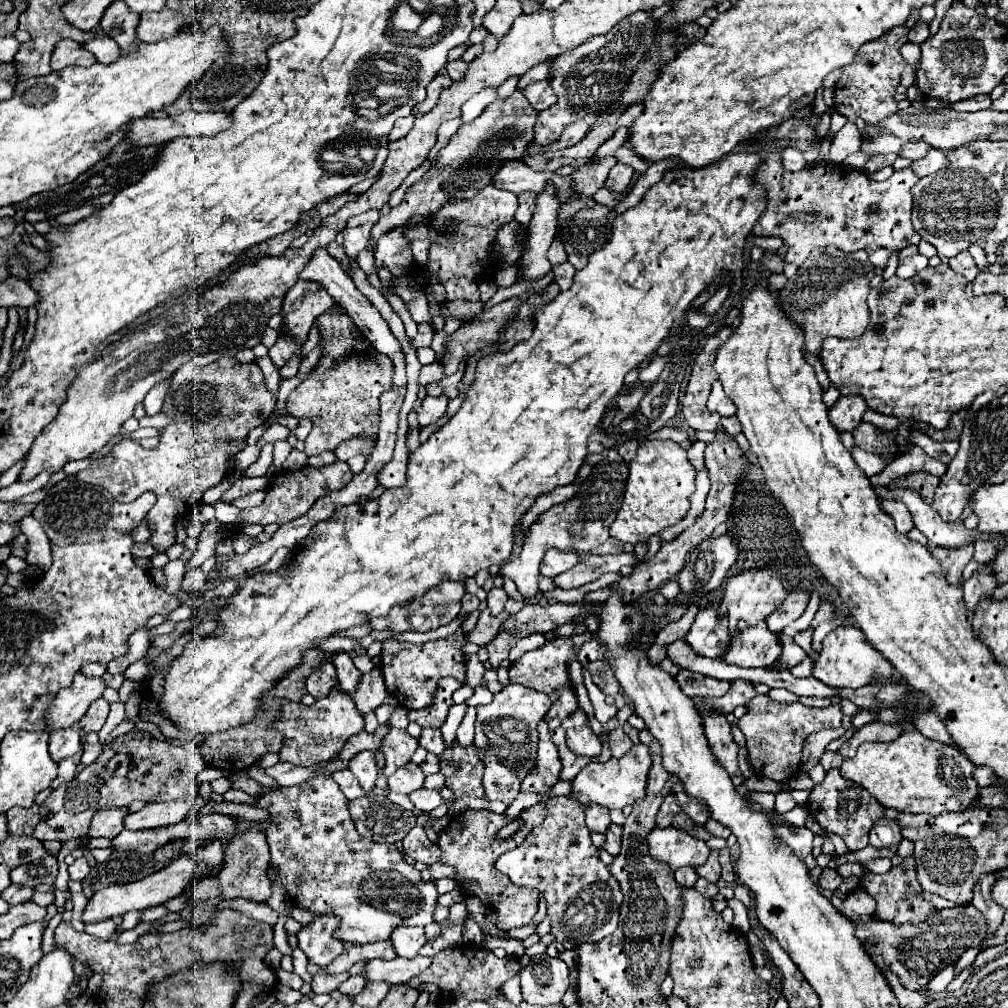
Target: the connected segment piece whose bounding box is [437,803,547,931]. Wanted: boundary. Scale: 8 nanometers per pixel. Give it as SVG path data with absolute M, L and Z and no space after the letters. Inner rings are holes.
M537 803L537 805L525 809L518 817L497 815L497 813L491 813L487 809L481 809L481 811L469 809L469 811L461 811L461 813L453 815L449 825L439 833L437 847L441 849L441 863L453 865L457 869L457 883L459 883L461 891L467 891L467 895L479 897L485 907L499 913L497 927L501 931L527 925L537 913L539 893L535 893L535 889L531 889L531 887L511 885L509 877L501 875L495 869L495 859L501 853L517 847L529 835L529 831L532 831L545 819L545 813L547 813L547 809L545 809L544 803ZM515 819L521 819L524 822L519 833L511 835L509 839L499 839L499 829L503 829L505 825L509 825Z

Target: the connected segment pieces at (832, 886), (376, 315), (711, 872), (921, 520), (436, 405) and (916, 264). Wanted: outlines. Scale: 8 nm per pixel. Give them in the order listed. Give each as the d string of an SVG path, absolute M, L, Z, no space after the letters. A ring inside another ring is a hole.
M829 867L823 869L823 873L821 873L821 887L829 889L829 891L835 891L841 885L841 881L843 881L843 877L835 869L829 869Z
M317 249L313 253L313 259L305 265L305 269L299 273L299 279L305 279L305 281L317 281L321 283L327 293L333 297L333 301L345 309L345 313L353 319L353 323L361 329L361 333L369 339L369 343L379 351L379 353L385 353L387 357L391 357L393 361L393 385L395 387L405 387L407 385L407 373L405 373L405 357L403 357L403 351L395 339L395 335L391 333L387 321L381 317L381 313L371 305L371 301L355 287L355 283L351 281L351 277L339 267L339 263L327 253L327 249Z
M713 849L711 855L709 855L709 859L703 865L695 867L695 871L699 873L699 877L707 879L709 883L717 883L719 877L721 877L721 865L717 861L717 849Z
M885 485L875 487L879 499L887 497L887 501L903 501L915 521L915 527L929 539L931 545L939 547L961 547L967 543L975 543L977 539L993 539L995 535L979 533L977 529L965 529L959 521L945 523L939 513L923 501L923 497L913 489L889 489Z
M427 395L417 407L419 425L425 427L425 425L431 425L431 423L437 423L445 415L447 405L449 405L449 397L445 397L445 395L439 395L439 397Z
M915 253L913 257L907 257L907 259L897 267L897 277L899 277L899 279L909 279L909 277L913 277L915 273L923 271L927 265L929 265L929 259L923 257L921 253Z

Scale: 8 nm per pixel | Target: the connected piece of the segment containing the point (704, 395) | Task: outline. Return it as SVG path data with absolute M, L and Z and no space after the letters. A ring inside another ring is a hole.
M717 336L709 337L705 342L703 351L693 363L691 379L687 385L681 405L681 411L687 425L691 429L705 429L715 431L719 427L719 413L711 413L707 408L707 400L711 392L711 383L717 379L717 373L713 369L713 361L718 348L722 345Z

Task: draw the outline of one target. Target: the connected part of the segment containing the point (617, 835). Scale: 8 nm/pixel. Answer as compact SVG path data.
M611 823L611 829L607 829L607 833L605 833L605 845L603 845L603 849L609 851L613 857L619 855L619 851L621 851L621 831L623 831L621 825Z

